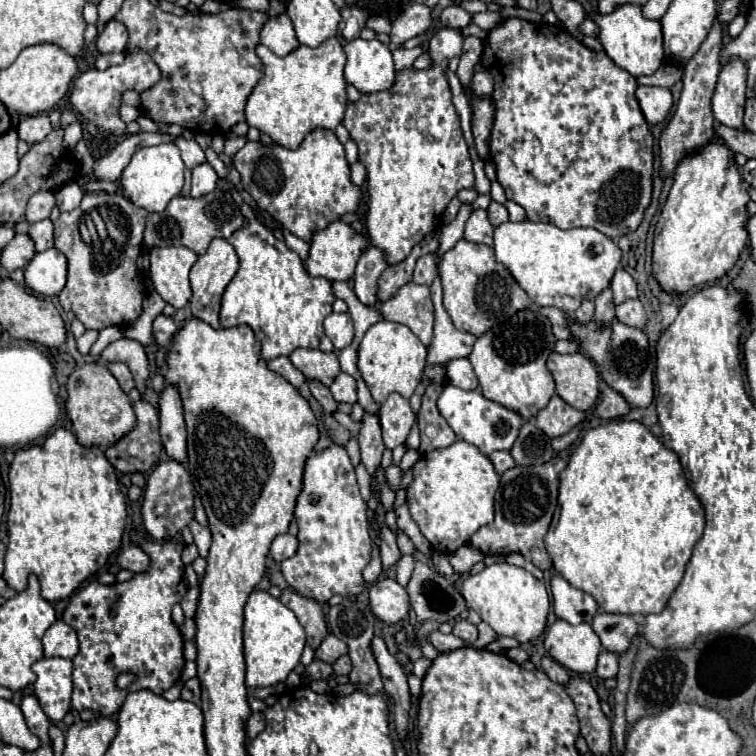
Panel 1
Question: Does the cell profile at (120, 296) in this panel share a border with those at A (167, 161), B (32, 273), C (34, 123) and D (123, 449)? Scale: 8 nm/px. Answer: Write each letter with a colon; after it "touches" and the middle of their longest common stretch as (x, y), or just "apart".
A: touches (133, 202)
B: touches (66, 267)
C: apart
D: apart

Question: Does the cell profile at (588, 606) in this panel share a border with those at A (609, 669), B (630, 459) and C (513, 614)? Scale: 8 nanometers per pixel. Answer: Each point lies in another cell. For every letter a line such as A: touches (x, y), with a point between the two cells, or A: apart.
A: apart
B: touches (579, 589)
C: touches (550, 598)

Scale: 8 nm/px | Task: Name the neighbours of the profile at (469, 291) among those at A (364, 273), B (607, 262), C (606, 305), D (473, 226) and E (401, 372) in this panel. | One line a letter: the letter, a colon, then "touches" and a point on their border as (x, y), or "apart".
A: apart
B: touches (512, 276)
C: apart
D: touches (476, 243)
E: apart

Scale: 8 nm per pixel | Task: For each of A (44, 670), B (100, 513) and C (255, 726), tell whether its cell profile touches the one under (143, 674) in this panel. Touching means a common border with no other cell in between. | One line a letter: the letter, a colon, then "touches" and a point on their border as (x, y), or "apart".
A: touches (72, 682)
B: touches (77, 588)
C: apart

